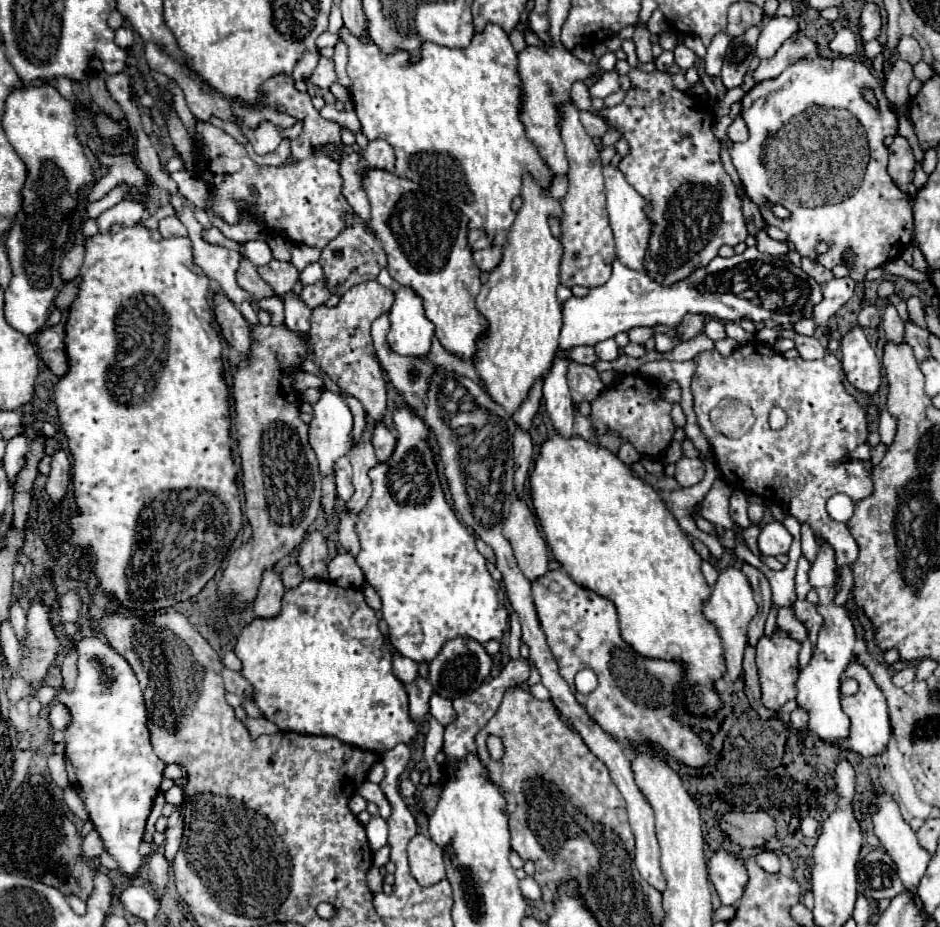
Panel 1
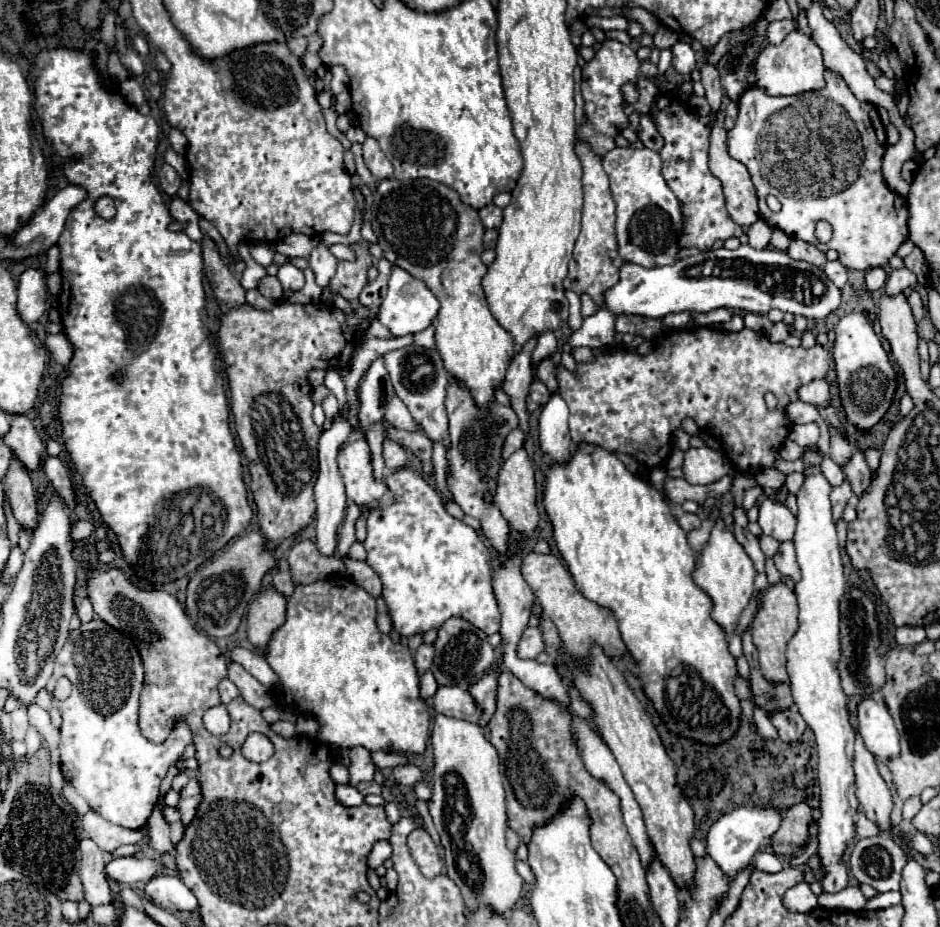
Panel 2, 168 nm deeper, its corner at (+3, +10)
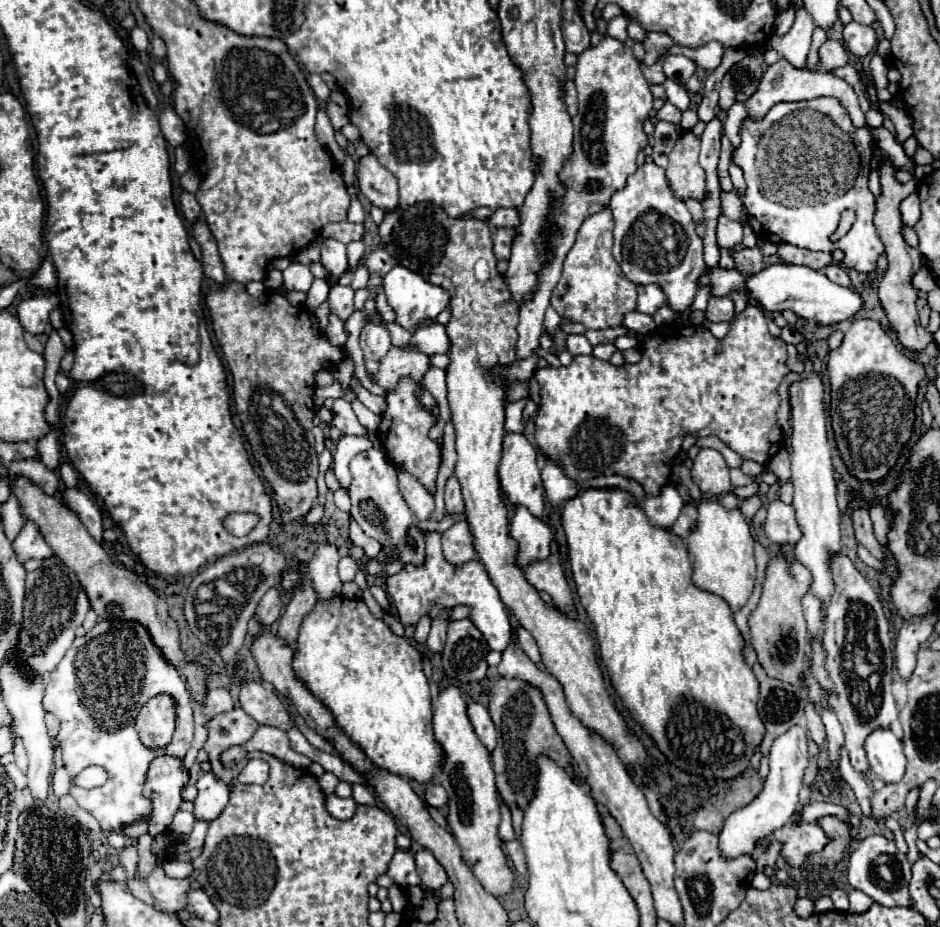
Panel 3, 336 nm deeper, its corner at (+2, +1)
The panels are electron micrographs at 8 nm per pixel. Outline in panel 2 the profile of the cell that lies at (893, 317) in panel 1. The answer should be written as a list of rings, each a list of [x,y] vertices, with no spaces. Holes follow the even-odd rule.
[[[902,268],[902,270],[892,270],[888,280],[886,280],[886,286],[884,286],[884,294],[886,296],[898,296],[902,290],[910,288],[916,284],[916,276],[908,270],[908,268]]]

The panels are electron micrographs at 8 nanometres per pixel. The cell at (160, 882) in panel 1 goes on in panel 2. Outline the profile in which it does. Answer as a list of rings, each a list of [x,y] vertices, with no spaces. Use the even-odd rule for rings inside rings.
[[[156,806],[150,820],[148,820],[148,826],[150,826],[150,846],[158,852],[158,854],[170,854],[174,850],[174,844],[170,840],[170,826],[168,822],[162,818],[162,806]]]

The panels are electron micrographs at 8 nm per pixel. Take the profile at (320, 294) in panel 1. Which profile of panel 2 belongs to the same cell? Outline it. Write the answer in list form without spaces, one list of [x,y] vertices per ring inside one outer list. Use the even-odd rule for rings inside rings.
[[[318,244],[318,246],[312,250],[308,262],[310,262],[310,268],[312,268],[312,272],[314,272],[316,284],[318,284],[320,288],[328,286],[330,278],[332,278],[334,272],[336,272],[336,262],[338,262],[338,260],[328,252],[328,246]]]

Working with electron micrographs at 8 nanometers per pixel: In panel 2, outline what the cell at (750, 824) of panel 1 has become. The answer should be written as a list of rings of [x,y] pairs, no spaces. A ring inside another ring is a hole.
[[[794,804],[784,810],[778,832],[770,838],[774,852],[790,856],[808,840],[808,826],[812,824],[812,808],[808,804]]]

